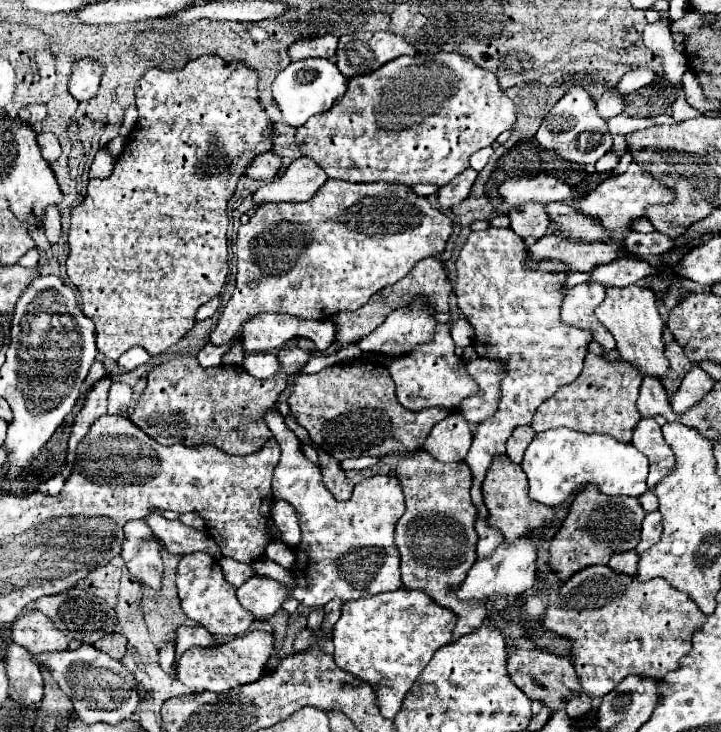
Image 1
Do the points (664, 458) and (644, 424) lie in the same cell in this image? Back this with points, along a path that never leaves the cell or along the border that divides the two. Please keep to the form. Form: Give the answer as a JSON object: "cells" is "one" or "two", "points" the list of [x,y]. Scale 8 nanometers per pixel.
{"cells":"one","points":[[655,446]]}

